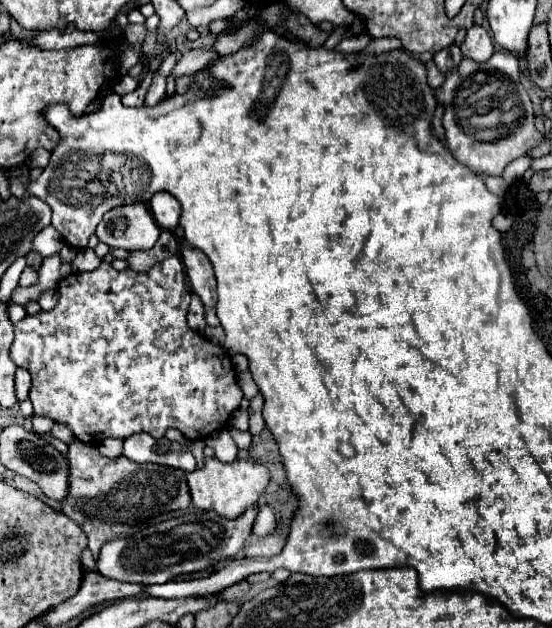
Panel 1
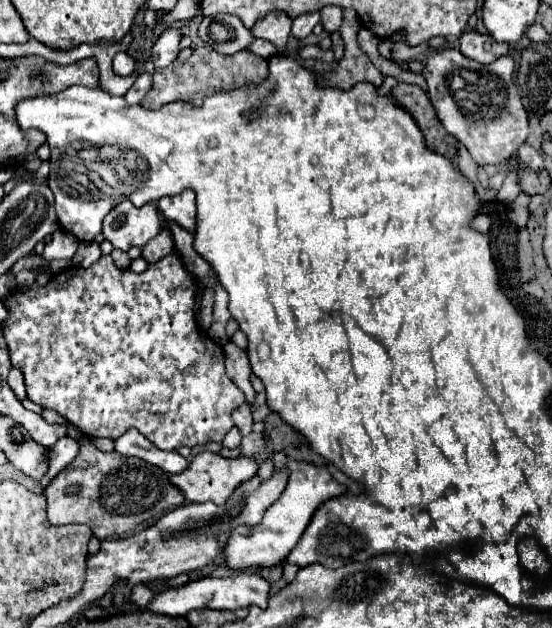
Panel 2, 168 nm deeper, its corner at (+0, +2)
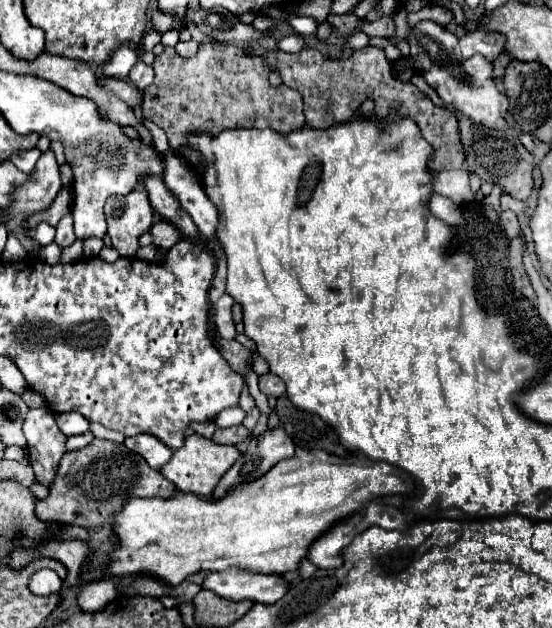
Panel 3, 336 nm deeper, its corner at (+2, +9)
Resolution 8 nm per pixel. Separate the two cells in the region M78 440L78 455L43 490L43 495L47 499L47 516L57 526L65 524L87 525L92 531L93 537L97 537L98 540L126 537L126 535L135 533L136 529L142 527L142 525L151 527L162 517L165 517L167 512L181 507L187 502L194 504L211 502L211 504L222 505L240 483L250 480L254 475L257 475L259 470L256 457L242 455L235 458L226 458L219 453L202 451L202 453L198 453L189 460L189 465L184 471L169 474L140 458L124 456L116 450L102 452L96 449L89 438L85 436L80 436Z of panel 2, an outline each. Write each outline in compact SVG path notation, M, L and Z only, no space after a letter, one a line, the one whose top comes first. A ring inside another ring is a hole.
M80 436L78 440L78 455L43 490L47 499L47 516L54 525L84 524L98 540L111 540L131 535L142 525L151 527L167 512L187 503L180 489L170 484L169 473L140 458L121 455L116 450L102 452L85 436Z
M202 451L202 453L198 453L189 460L189 465L184 471L169 474L169 479L174 488L180 489L186 502L194 504L211 502L211 504L222 505L240 483L257 475L258 470L259 465L256 457L242 455L235 458L226 458L219 455L219 453Z

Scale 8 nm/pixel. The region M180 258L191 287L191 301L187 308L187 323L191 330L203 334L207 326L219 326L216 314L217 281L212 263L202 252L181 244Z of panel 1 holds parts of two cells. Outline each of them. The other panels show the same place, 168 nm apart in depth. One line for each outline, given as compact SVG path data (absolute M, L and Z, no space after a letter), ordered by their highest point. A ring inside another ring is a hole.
M181 244L180 258L185 265L185 273L191 292L198 295L205 309L207 326L219 326L216 314L217 281L212 263L202 252Z
M192 294L189 308L187 308L187 323L191 330L203 334L204 328L207 327L205 321L205 309L198 295Z

